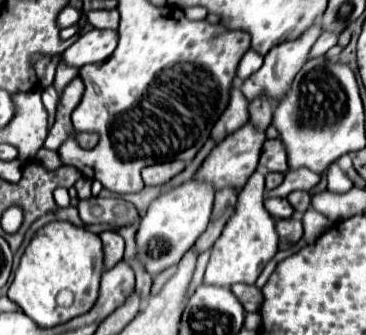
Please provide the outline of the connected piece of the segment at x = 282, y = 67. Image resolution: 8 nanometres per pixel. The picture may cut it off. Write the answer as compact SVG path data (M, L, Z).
M315 22L315 24L313 24L311 28L307 28L299 38L289 40L289 42L283 42L283 44L271 48L271 52L265 54L263 66L261 66L255 74L251 74L251 76L241 84L243 94L247 94L249 100L251 100L251 98L257 98L259 94L267 94L267 96L271 96L271 98L275 100L275 104L277 104L277 102L287 94L287 90L289 90L295 74L297 74L297 72L303 68L303 64L307 62L309 52L311 52L313 44L317 42L317 38L319 38L321 34L323 34L323 28L321 28L319 22Z

